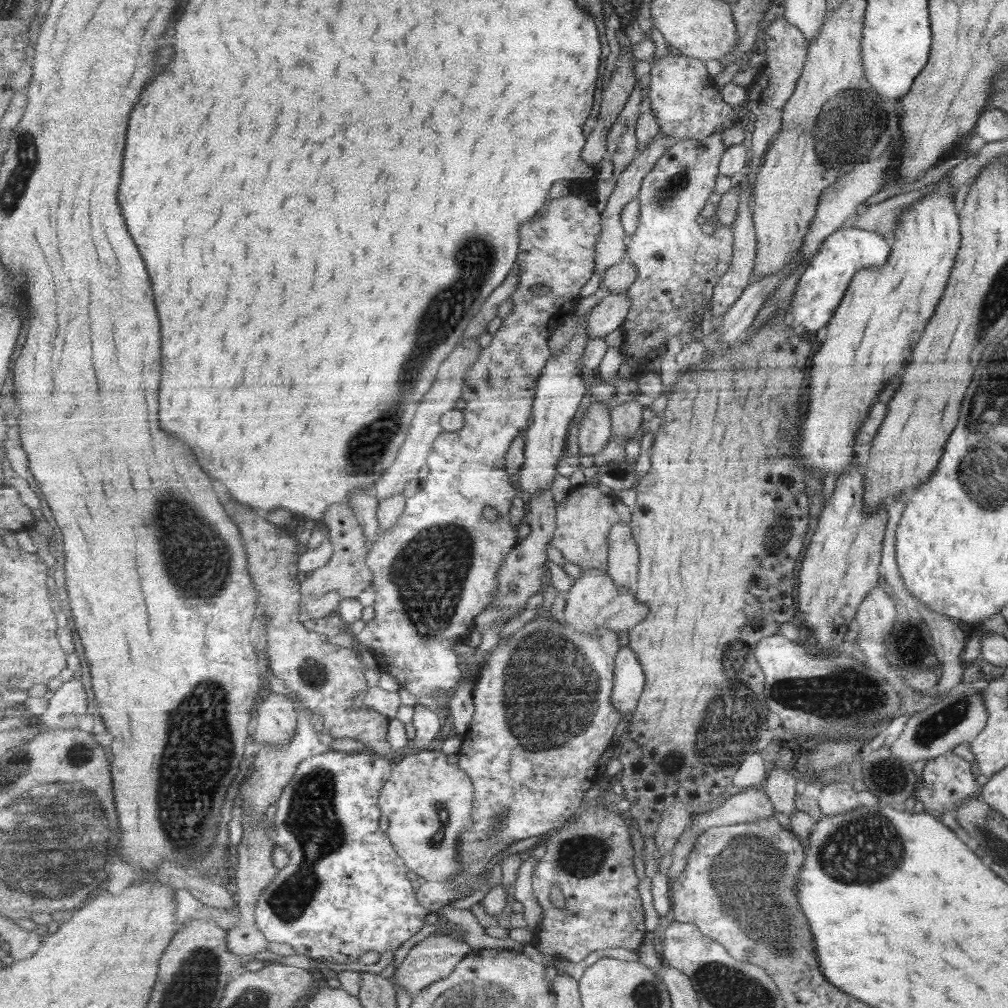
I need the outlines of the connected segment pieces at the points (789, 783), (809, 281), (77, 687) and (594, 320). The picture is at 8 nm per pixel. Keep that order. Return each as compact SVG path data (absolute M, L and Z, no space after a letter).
M774 768L764 780L762 789L768 796L773 808L782 814L792 817L795 809L795 787L797 780L784 770Z
M849 223L829 234L809 260L808 266L804 268L804 274L800 276L792 304L788 309L793 318L791 328L802 334L805 331L818 333L832 318L856 273L862 268L884 267L890 251L891 247L886 243L884 236L872 230L860 230Z
M72 678L50 695L49 709L39 718L50 730L78 727L81 718L87 715L90 708L88 698L90 694L86 692L84 682Z
M611 293L589 311L590 337L606 339L614 330L622 330L632 311L632 297L629 293Z

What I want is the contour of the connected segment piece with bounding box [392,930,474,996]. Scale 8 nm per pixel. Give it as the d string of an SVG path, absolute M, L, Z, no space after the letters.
M438 930L410 950L404 962L396 968L392 981L404 986L411 995L415 996L431 984L447 979L473 950L473 946L468 941L458 941L450 932Z

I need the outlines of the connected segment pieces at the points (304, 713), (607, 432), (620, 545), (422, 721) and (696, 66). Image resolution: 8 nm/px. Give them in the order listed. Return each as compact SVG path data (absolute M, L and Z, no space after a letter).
M298 702L299 710L299 727L297 735L284 747L278 745L264 745L259 752L258 757L253 761L255 765L255 771L252 778L245 782L242 788L243 808L248 807L252 809L256 815L264 817L272 804L278 803L281 796L286 791L286 787L293 782L294 776L298 773L300 766L310 758L324 754L331 751L330 745L324 746L316 726L314 726L313 710L309 709L309 706L305 702Z
M592 397L589 407L584 413L582 423L579 429L580 452L597 456L609 445L610 439L613 437L613 412L608 402L598 402Z
M619 522L613 526L610 537L608 571L618 586L627 586L637 592L641 577L641 550L631 524Z
M417 703L415 705L416 714L413 723L417 728L415 738L416 752L427 751L427 748L440 738L444 717L441 713L432 710L430 707Z
M671 54L653 64L649 91L649 106L657 112L661 132L678 140L704 140L711 132L730 128L741 122L738 111L726 104L719 90L714 89L705 62L686 54Z

